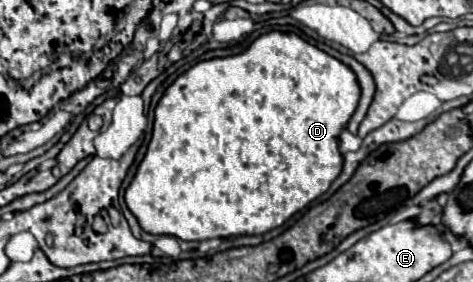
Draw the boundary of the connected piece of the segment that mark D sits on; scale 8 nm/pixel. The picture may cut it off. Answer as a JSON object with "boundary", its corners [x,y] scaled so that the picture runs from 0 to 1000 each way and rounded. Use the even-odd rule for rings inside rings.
{"boundary":[[[564,113],[548,128],[518,184],[501,199],[480,206],[450,206],[412,227],[395,255],[387,255],[345,333],[328,383],[328,447],[323,447],[323,489],[315,504],[311,546],[264,674],[264,723],[281,752],[281,766],[294,780],[298,809],[328,837],[370,837],[395,858],[421,858],[442,844],[484,844],[501,830],[560,830],[586,801],[594,801],[603,780],[611,780],[619,759],[641,745],[653,716],[662,716],[670,695],[696,674],[704,638],[721,617],[725,553],[717,539],[717,475],[729,461],[738,418],[746,411],[746,390],[755,383],[755,362],[763,348],[763,312],[755,305],[755,270],[738,234],[717,220],[712,206],[696,199],[691,184],[674,177],[670,163],[645,149],[628,121],[603,121],[603,113]]]}

